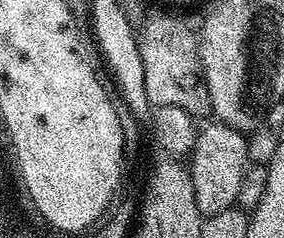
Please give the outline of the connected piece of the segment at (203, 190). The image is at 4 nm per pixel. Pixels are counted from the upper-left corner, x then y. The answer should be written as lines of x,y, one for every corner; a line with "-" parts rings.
222,121
214,122
196,134
195,148
189,156
189,170
197,197
197,209
204,217
216,215
238,204
241,181
249,166
248,136
238,127
231,127

